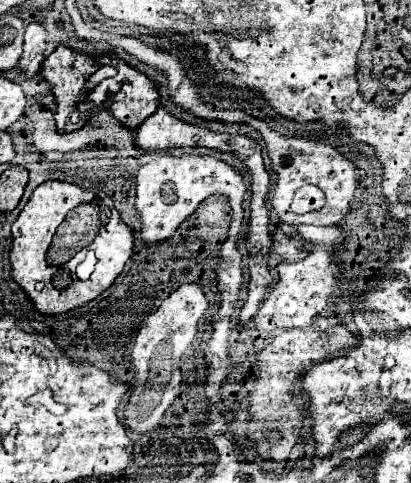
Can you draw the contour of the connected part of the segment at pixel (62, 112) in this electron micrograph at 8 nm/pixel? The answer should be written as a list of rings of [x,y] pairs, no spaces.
[[[59,46],[49,58],[41,64],[41,76],[49,84],[57,108],[55,108],[55,124],[59,132],[75,130],[69,122],[71,112],[75,110],[75,100],[81,94],[83,84],[95,72],[95,58],[73,52],[65,46]]]

